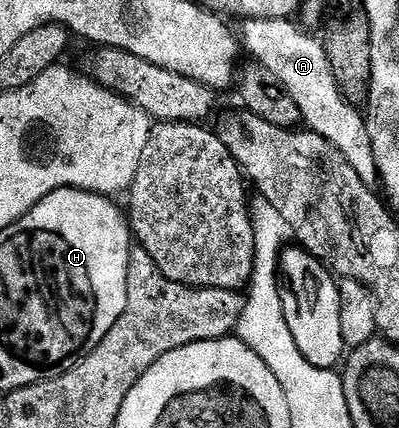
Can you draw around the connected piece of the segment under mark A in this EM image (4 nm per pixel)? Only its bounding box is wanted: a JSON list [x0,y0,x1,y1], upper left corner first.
[240,19,379,188]

